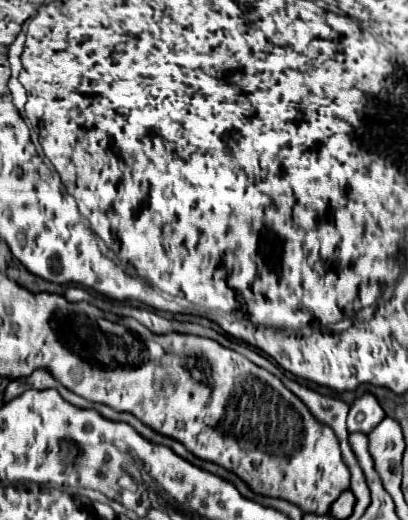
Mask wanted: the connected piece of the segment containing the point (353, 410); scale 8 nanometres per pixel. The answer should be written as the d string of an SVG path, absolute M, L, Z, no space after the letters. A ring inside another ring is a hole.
M364 394L350 406L346 426L348 432L368 434L382 422L382 418L384 418L384 410L380 408L378 400L372 394Z

